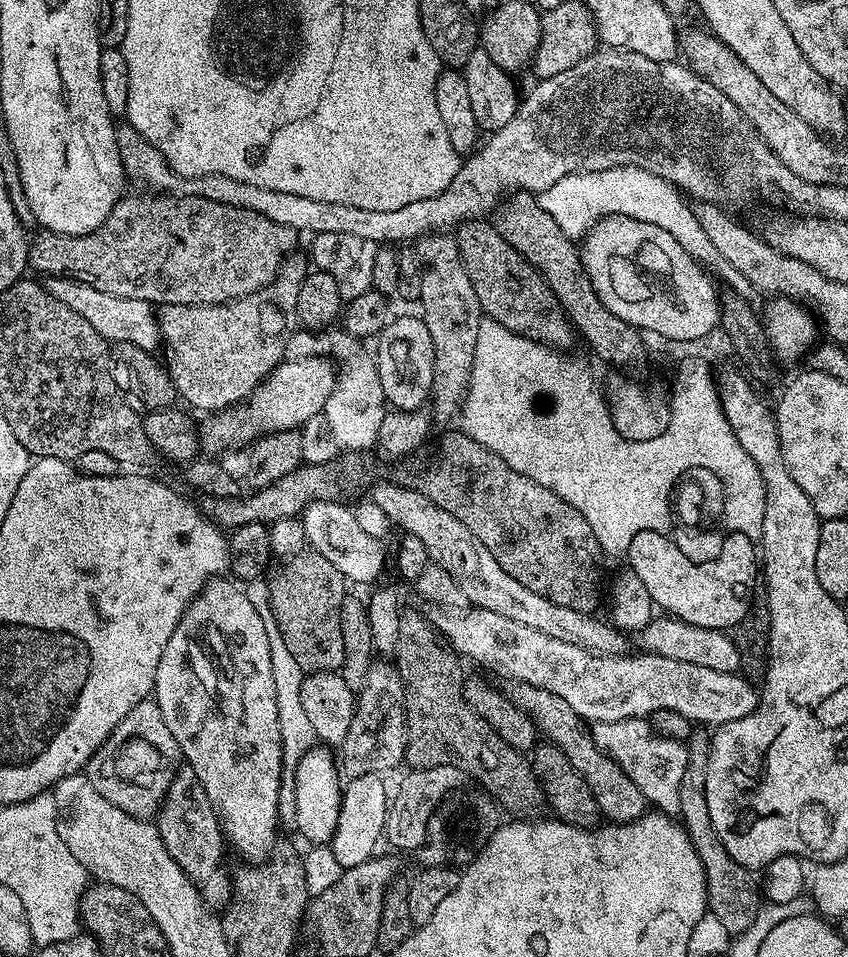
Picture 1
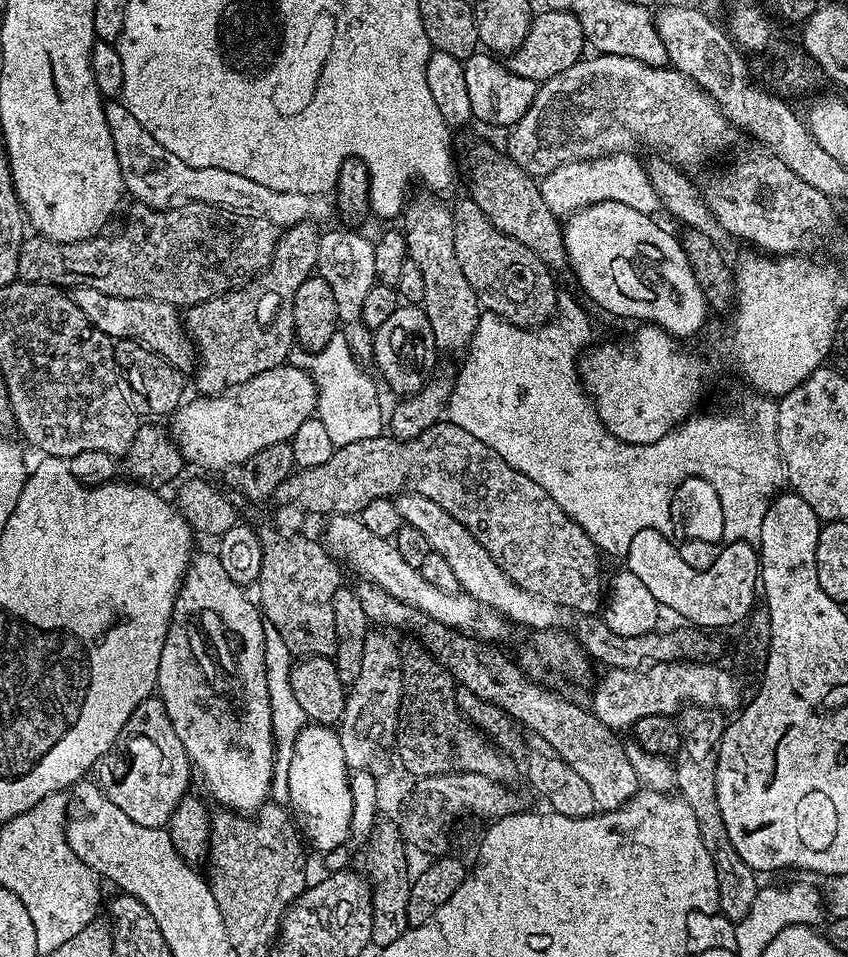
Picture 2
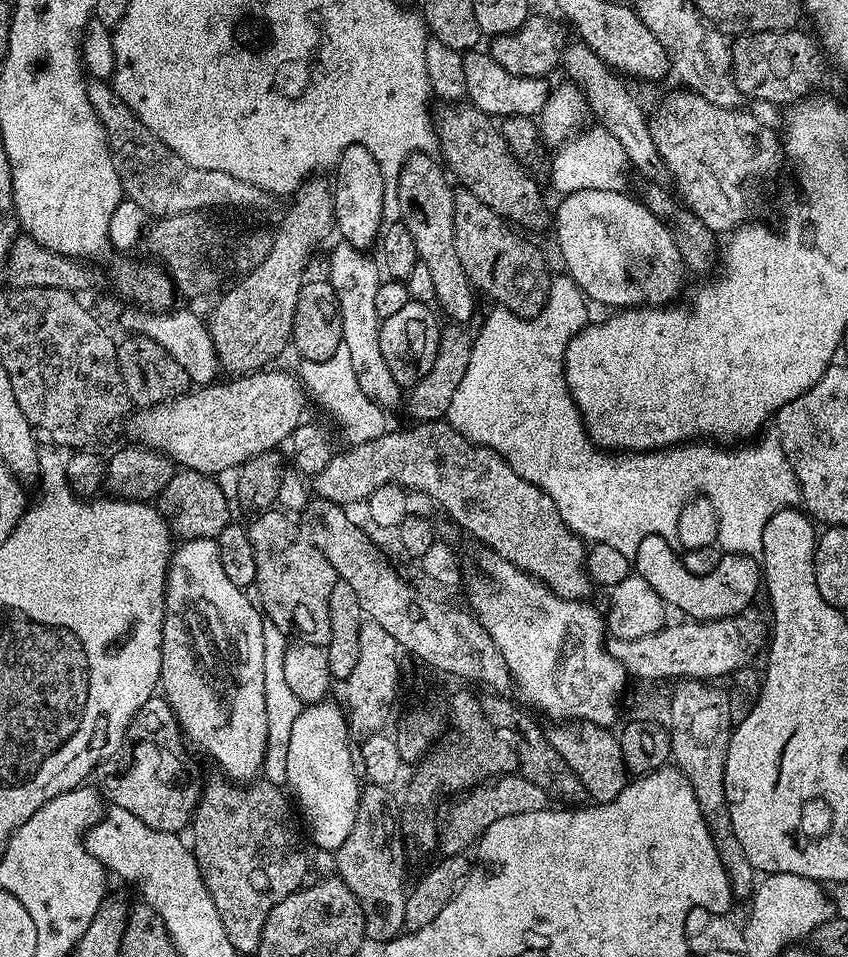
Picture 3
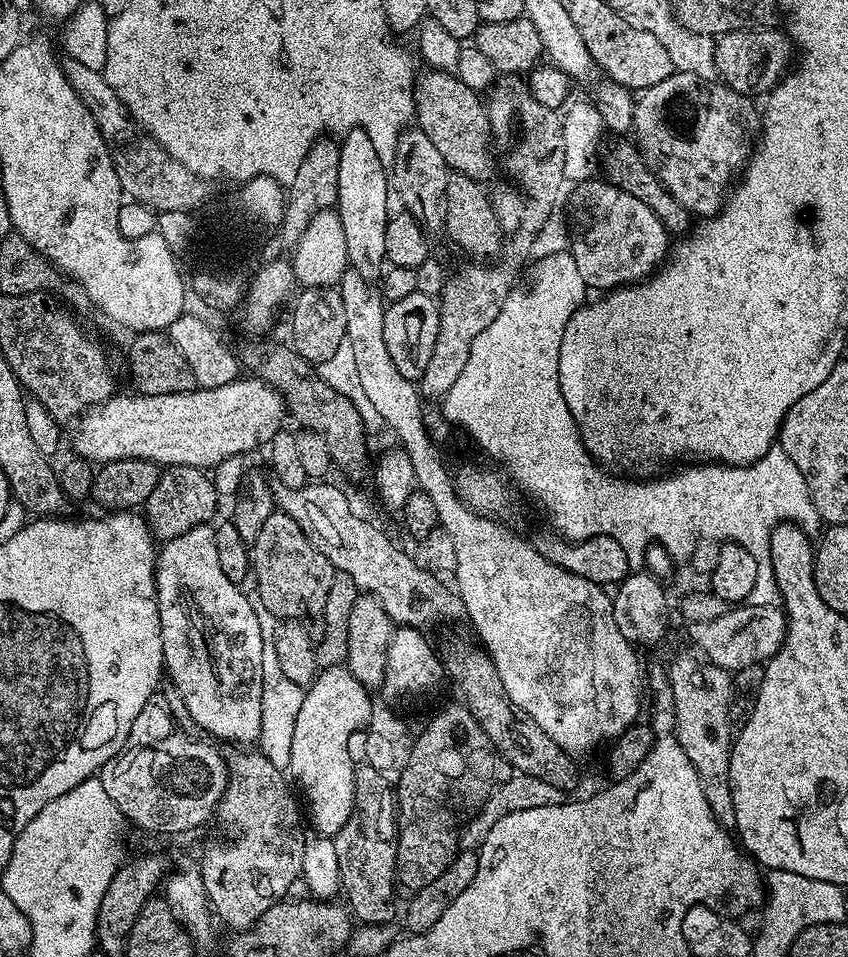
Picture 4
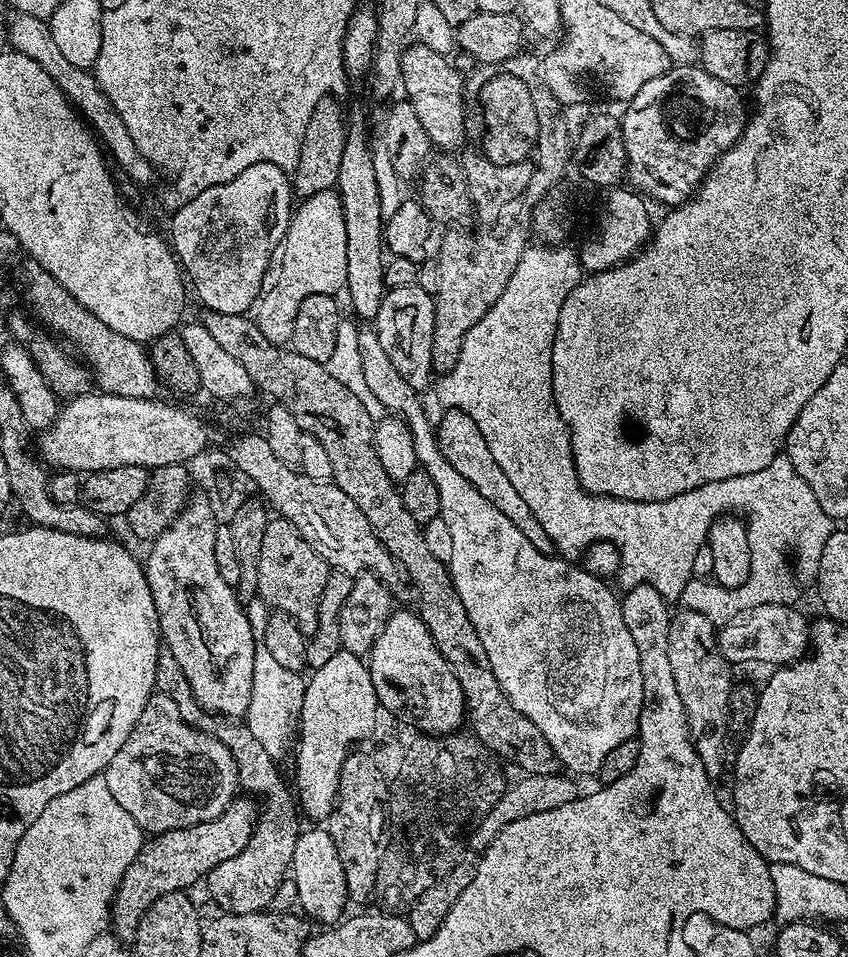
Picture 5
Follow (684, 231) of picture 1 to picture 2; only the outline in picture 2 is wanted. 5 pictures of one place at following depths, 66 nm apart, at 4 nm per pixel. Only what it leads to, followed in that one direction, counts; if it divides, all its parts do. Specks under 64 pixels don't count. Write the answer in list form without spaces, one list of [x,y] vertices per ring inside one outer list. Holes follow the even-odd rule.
[[[615,152],[613,156],[600,156],[597,160],[570,160],[558,166],[539,181],[542,198],[557,218],[567,218],[579,208],[598,202],[622,202],[634,210],[656,214],[662,205],[650,182],[645,165],[635,160],[632,152]]]

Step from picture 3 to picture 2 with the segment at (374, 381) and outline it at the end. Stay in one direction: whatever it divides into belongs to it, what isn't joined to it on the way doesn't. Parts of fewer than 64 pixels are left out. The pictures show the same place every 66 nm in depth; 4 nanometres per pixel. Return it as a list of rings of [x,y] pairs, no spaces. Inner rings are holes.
[[[327,232],[320,237],[318,246],[318,262],[316,272],[330,286],[334,293],[334,302],[338,302],[338,318],[343,325],[342,335],[350,342],[350,350],[361,362],[372,360],[373,333],[360,323],[362,302],[366,302],[366,294],[377,284],[374,270],[375,243],[356,232]]]

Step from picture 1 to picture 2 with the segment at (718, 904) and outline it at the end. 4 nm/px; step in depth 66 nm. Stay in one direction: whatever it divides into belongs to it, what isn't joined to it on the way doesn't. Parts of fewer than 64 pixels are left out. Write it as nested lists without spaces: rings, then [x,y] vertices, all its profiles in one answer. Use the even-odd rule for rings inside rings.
[[[688,706],[679,713],[678,723],[680,748],[674,753],[675,787],[680,799],[686,802],[686,806],[690,806],[698,824],[698,834],[702,834],[702,846],[706,846],[714,862],[714,870],[718,874],[720,912],[735,922],[750,914],[750,906],[754,906],[758,891],[758,876],[750,866],[746,866],[746,862],[742,862],[742,858],[738,858],[738,850],[734,850],[734,842],[730,842],[730,834],[726,834],[726,822],[722,822],[722,810],[718,810],[716,751],[726,727],[726,716],[714,708]]]

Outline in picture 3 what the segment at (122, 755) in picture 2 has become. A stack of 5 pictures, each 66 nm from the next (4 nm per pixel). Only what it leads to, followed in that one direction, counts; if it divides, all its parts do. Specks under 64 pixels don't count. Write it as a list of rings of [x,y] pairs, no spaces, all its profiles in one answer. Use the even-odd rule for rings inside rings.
[[[153,698],[144,703],[130,722],[120,751],[107,761],[108,777],[104,780],[102,792],[107,799],[108,796],[112,799],[115,807],[130,810],[130,814],[142,818],[146,826],[180,834],[183,828],[185,831],[189,827],[200,802],[202,783],[200,768],[184,749],[185,741],[173,720],[163,699]]]

